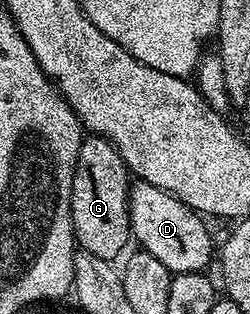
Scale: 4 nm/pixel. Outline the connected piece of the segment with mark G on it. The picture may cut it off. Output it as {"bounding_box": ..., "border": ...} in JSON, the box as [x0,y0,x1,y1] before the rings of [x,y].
{"bounding_box":[70,134,132,261],"border":[[[87,134],[78,150],[70,198],[74,238],[81,250],[92,253],[92,257],[100,257],[107,261],[114,261],[118,254],[121,256],[127,250],[126,242],[129,244],[132,239],[130,233],[131,186],[130,168],[126,166],[120,153],[102,136]]]}

